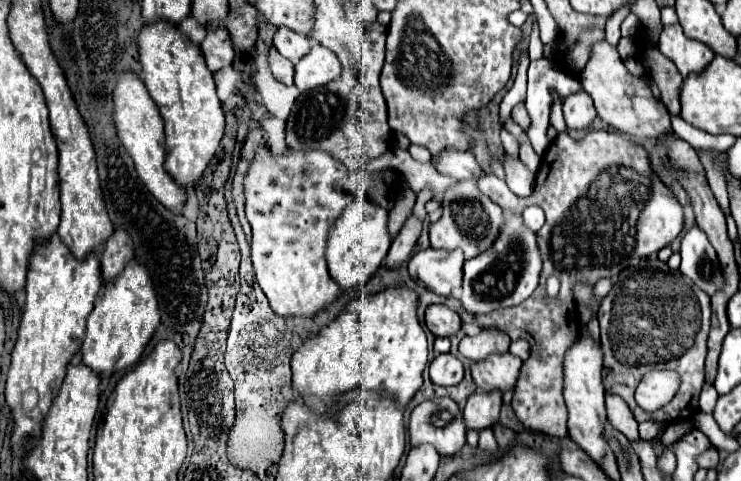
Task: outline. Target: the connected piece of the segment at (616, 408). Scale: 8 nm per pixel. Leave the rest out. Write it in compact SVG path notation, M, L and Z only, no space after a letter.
M606 393L606 413L608 413L608 419L612 421L612 425L620 433L624 433L630 441L638 441L640 439L640 435L638 435L638 423L634 419L630 407L622 401L622 397Z

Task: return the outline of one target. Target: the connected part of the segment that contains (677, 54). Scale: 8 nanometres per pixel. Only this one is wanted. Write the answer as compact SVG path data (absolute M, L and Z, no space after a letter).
M668 25L662 29L658 49L676 65L682 77L702 73L714 59L712 49L708 49L704 43L688 39L680 25Z

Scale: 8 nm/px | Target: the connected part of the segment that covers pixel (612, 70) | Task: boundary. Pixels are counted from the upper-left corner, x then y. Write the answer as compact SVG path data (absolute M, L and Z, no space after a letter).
M598 41L592 45L590 61L582 69L578 81L580 81L582 89L592 95L598 115L608 125L612 125L616 131L632 135L640 141L644 141L644 139L656 141L660 135L672 131L666 107L652 97L648 85L642 79L628 73L616 47L612 47L608 41Z

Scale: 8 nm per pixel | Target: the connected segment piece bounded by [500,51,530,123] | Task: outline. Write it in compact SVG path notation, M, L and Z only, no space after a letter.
M522 51L520 55L520 65L518 65L518 75L516 75L516 81L512 85L512 89L504 95L502 99L502 105L500 105L500 117L502 117L502 123L506 121L506 117L510 115L512 107L522 103L526 99L526 69L528 69L528 55Z

